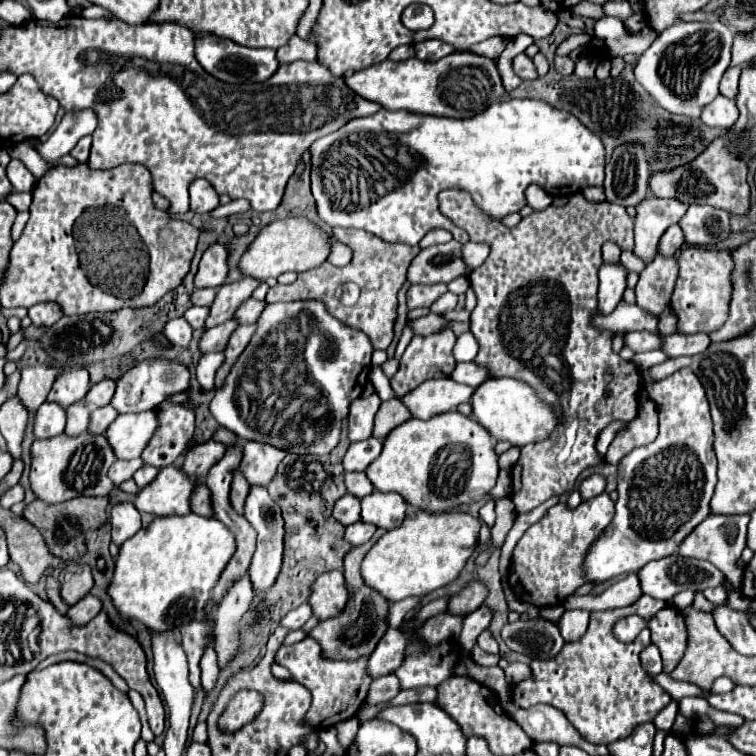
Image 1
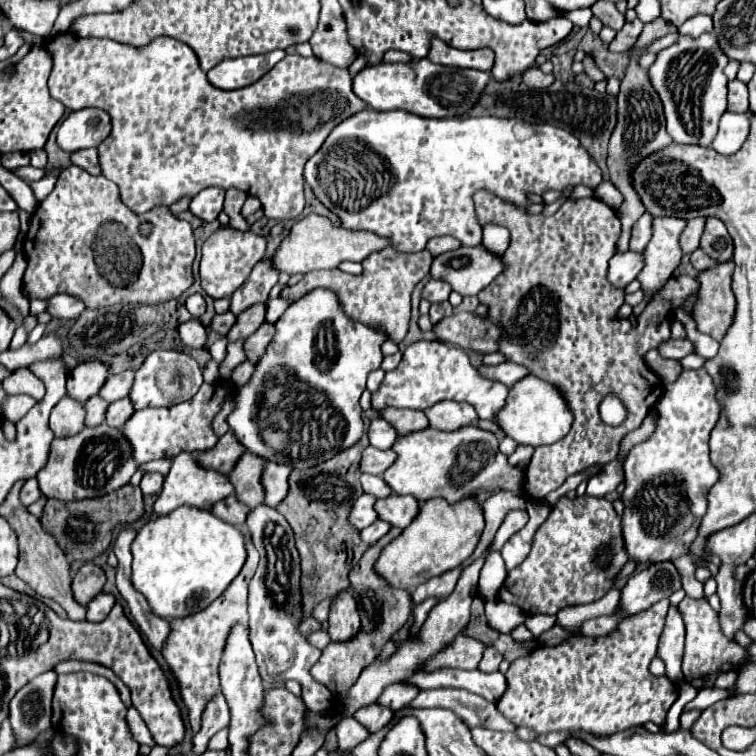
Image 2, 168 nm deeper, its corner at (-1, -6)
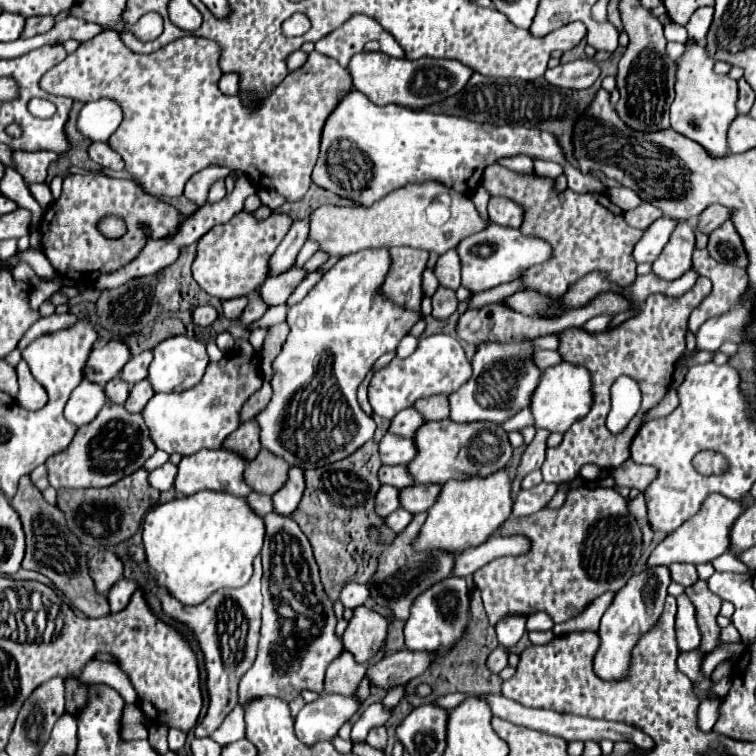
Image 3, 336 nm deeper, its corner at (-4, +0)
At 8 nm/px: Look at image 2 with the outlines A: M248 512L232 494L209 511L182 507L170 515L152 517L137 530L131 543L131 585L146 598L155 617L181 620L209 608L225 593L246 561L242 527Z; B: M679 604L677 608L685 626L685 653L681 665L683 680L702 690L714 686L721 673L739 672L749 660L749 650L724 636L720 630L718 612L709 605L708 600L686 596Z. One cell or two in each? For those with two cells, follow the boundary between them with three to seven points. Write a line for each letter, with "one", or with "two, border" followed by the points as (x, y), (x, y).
A: two, border (209, 511), (224, 521), (241, 528)
B: one

